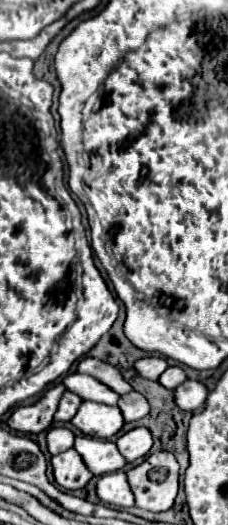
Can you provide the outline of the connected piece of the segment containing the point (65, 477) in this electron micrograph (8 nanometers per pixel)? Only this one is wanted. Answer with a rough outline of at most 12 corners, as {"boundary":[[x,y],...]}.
{"boundary":[[73,448],[53,456],[63,490],[81,490],[93,472]]}

